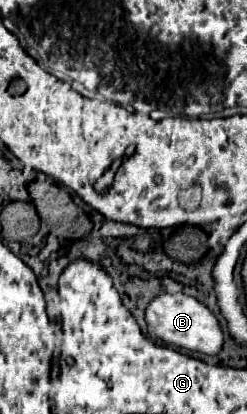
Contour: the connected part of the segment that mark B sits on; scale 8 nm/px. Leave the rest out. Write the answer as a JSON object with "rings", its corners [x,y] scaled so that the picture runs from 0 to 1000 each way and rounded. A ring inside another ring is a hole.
{"rings":[[[733,705],[725,710],[644,710],[595,739],[595,783],[603,783],[603,807],[628,821],[676,836],[765,845],[765,850],[814,850],[814,855],[862,860],[862,855],[887,855],[911,826],[879,763],[822,729],[757,710],[733,710]]]}

